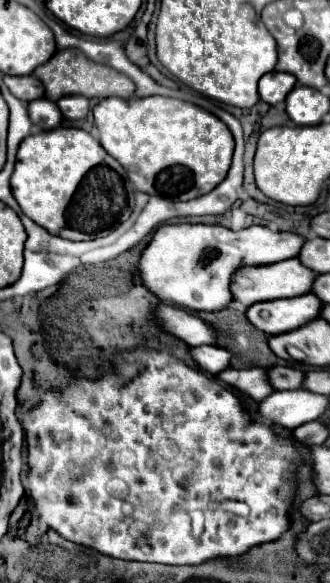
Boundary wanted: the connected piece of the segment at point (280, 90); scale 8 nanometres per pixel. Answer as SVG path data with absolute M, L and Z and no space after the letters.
M270 71L260 79L258 91L260 91L262 101L266 101L270 105L276 105L276 103L286 99L286 95L292 91L294 85L296 85L294 75L280 73L280 71Z

